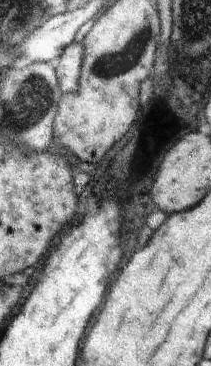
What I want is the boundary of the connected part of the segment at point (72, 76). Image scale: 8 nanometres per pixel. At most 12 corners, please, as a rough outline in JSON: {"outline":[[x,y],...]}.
{"outline":[[82,42],[54,61],[63,94],[74,93],[82,67]]}

